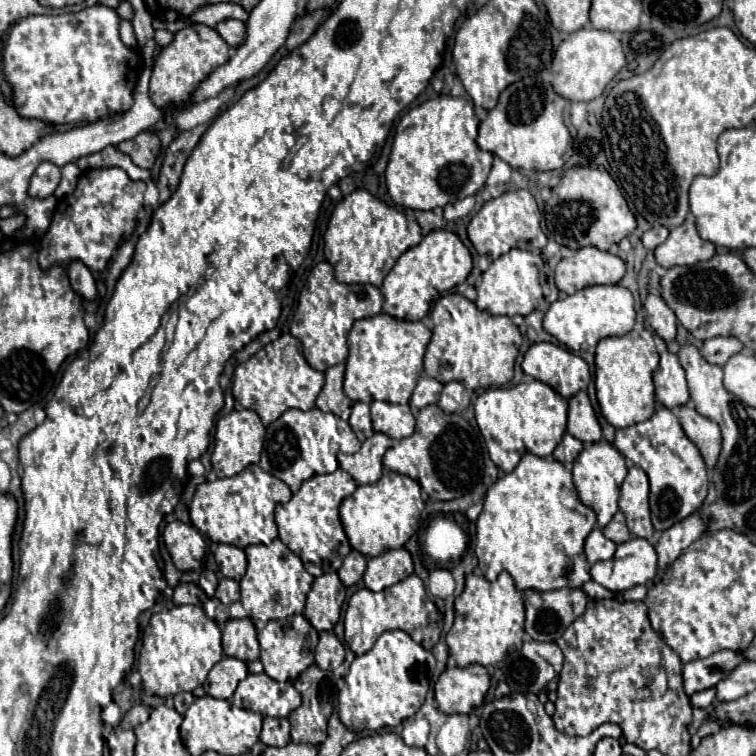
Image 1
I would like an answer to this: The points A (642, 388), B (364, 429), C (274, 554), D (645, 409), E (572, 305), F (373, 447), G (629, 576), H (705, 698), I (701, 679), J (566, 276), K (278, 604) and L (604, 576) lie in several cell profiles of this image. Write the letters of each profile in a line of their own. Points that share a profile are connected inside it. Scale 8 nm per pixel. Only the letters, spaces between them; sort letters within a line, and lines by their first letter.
A D
B
C K
E
F
G L
H
I
J

